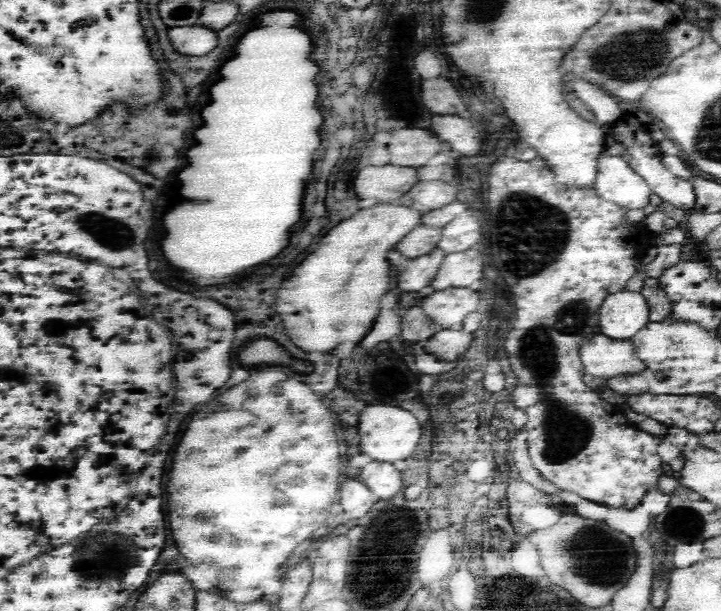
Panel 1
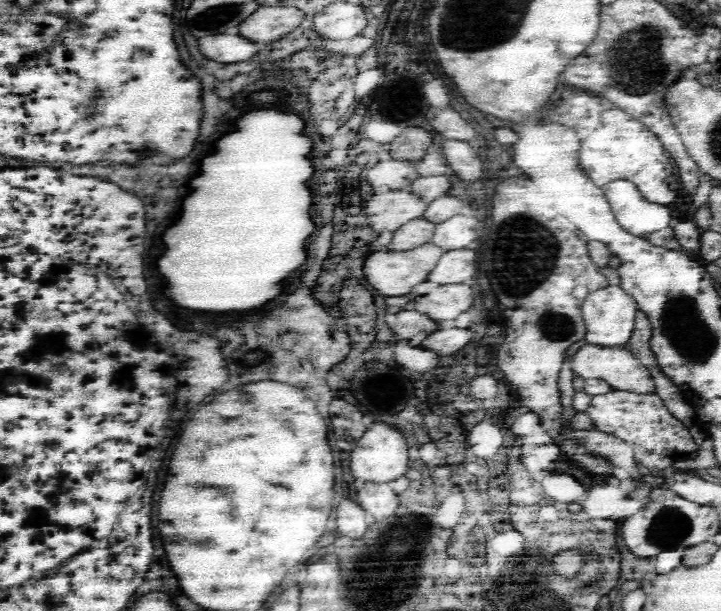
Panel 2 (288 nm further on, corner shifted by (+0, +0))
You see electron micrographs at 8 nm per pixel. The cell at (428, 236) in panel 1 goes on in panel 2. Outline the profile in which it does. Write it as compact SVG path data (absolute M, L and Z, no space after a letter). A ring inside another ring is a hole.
M424 218L412 220L412 222L408 222L406 226L402 226L402 228L398 228L394 232L390 250L406 250L408 252L408 250L412 250L416 246L432 242L434 232L436 232L436 224L432 224L432 222L424 220Z

